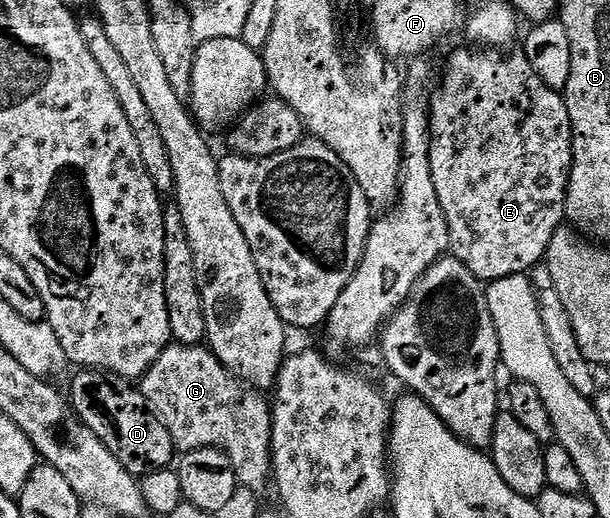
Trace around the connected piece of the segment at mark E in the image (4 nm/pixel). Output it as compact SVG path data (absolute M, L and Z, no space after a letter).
M474 46L458 48L446 60L446 73L442 76L442 85L434 96L434 105L429 105L430 124L430 169L432 182L436 186L436 198L444 210L450 235L450 252L471 274L483 282L520 276L529 273L537 264L543 263L546 251L552 242L552 234L563 227L566 220L566 187L570 181L570 167L574 161L574 131L570 125L568 106L561 91L550 88L532 70L528 58L521 51L507 54L502 50L479 50Z

